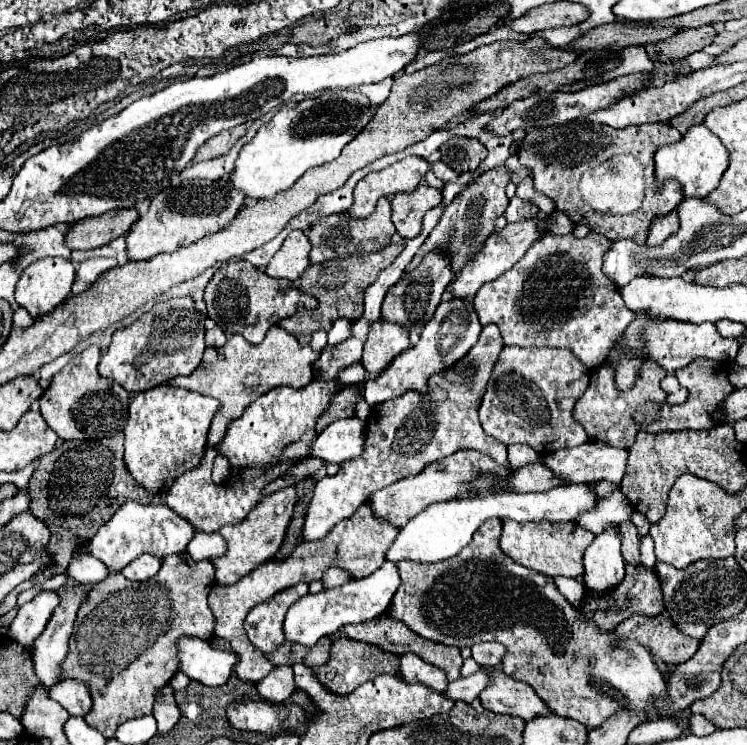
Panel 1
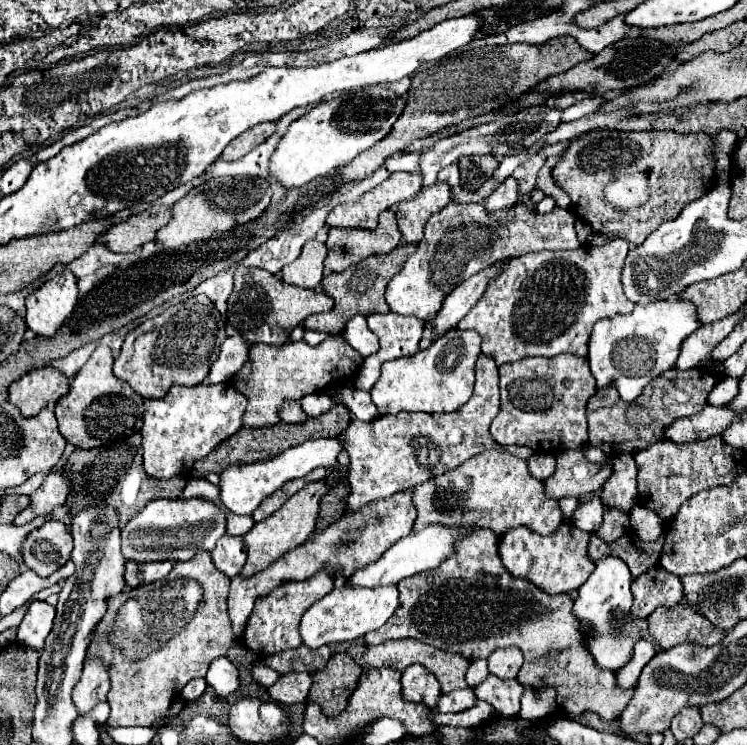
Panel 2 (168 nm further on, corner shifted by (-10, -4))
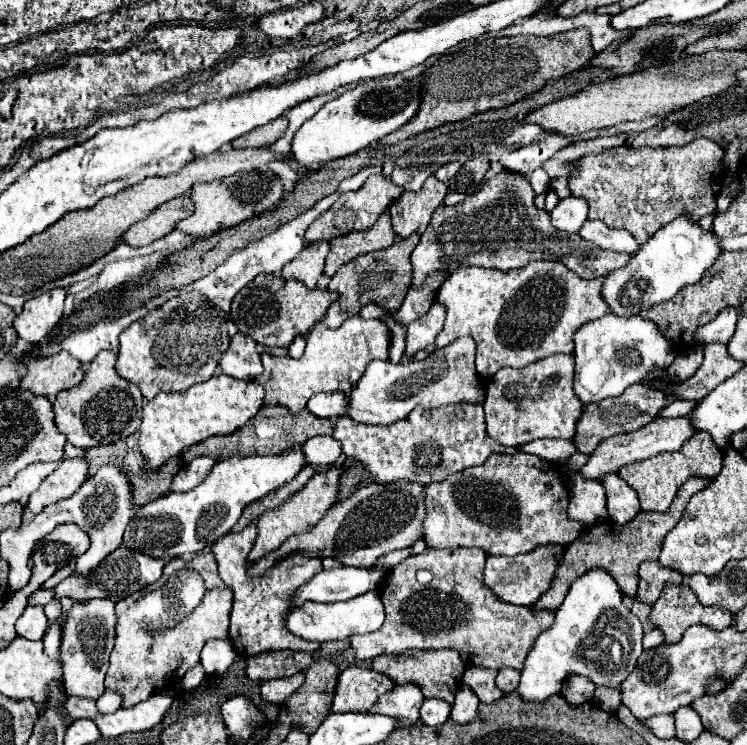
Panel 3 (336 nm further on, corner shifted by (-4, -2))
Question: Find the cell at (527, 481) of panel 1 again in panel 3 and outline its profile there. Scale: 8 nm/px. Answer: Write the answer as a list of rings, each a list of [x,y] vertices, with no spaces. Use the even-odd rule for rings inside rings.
[[[676,417],[676,419],[654,419],[652,423],[648,423],[646,427],[626,433],[626,435],[616,435],[610,439],[600,441],[600,445],[594,449],[594,453],[590,455],[588,463],[582,467],[582,475],[588,479],[600,479],[608,473],[616,473],[622,465],[628,465],[632,461],[642,461],[648,457],[654,457],[658,453],[664,451],[676,451],[684,445],[684,441],[688,437],[692,437],[694,429],[692,425],[688,425],[688,417]]]

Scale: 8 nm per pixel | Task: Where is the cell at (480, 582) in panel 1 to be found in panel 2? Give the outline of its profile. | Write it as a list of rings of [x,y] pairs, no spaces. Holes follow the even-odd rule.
[[[478,529],[474,531],[462,547],[458,547],[458,555],[454,559],[446,559],[440,567],[426,573],[416,573],[412,577],[406,577],[398,583],[400,589],[400,607],[396,613],[376,631],[370,631],[364,641],[366,645],[378,645],[388,639],[420,639],[428,645],[434,645],[444,651],[458,653],[466,659],[488,659],[490,653],[498,647],[516,645],[524,653],[524,667],[520,669],[520,683],[524,687],[552,687],[556,691],[556,705],[560,711],[566,711],[568,715],[576,717],[582,713],[596,713],[602,721],[614,721],[624,711],[628,701],[634,695],[636,687],[622,689],[616,681],[618,671],[610,671],[600,667],[594,657],[590,655],[586,647],[586,639],[590,633],[590,627],[580,621],[572,607],[574,599],[570,593],[546,593],[544,589],[536,587],[528,579],[518,579],[508,573],[508,569],[502,565],[498,543],[500,537],[492,529]]]

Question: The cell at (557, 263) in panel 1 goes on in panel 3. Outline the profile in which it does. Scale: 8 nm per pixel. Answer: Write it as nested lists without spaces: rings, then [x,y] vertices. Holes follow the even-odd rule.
[[[532,261],[512,273],[462,267],[438,291],[438,301],[446,309],[446,321],[434,349],[470,335],[476,341],[476,371],[484,379],[490,379],[502,367],[520,369],[554,353],[572,353],[574,333],[584,323],[608,313],[608,305],[600,297],[602,283],[604,277],[586,281],[560,261]]]

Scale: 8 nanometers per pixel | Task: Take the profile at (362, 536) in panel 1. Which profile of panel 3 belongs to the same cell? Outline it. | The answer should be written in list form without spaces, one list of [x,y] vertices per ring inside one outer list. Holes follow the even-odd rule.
[[[394,481],[394,483],[370,483],[358,489],[344,501],[338,501],[322,517],[322,521],[308,533],[292,535],[278,551],[268,553],[250,567],[250,575],[260,575],[278,559],[290,553],[312,553],[318,557],[332,557],[342,565],[350,567],[372,567],[376,559],[394,549],[406,549],[422,539],[422,523],[426,517],[426,487],[416,481]]]

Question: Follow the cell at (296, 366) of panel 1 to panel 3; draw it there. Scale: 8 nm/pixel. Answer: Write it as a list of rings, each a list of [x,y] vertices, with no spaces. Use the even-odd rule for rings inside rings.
[[[358,315],[350,317],[340,325],[338,329],[328,329],[324,323],[314,325],[312,333],[306,337],[306,351],[300,359],[292,357],[272,357],[262,353],[262,365],[264,373],[256,377],[260,385],[266,389],[264,405],[284,405],[292,411],[300,411],[306,407],[308,399],[316,393],[348,393],[352,385],[358,381],[358,377],[364,373],[368,361],[372,359],[388,359],[388,347],[390,347],[392,333],[382,321],[364,321]]]

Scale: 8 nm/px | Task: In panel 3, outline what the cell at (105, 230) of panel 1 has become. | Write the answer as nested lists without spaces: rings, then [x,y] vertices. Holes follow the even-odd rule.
[[[190,195],[176,197],[174,201],[168,201],[160,209],[152,211],[148,219],[132,225],[132,229],[128,229],[128,233],[124,235],[124,241],[132,247],[142,247],[152,241],[158,241],[164,235],[172,233],[176,223],[186,219],[192,213],[194,213],[194,203]]]

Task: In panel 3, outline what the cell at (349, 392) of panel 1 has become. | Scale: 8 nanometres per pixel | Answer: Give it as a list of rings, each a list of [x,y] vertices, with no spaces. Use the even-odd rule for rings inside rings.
[[[266,405],[242,429],[234,431],[232,435],[208,437],[206,441],[196,443],[182,453],[182,459],[186,463],[190,463],[192,459],[202,457],[202,455],[212,457],[214,461],[224,461],[230,457],[250,457],[250,455],[280,455],[280,453],[288,451],[290,447],[302,445],[306,439],[310,439],[314,435],[332,435],[330,421],[314,417],[312,413],[308,413],[308,409],[302,409],[300,413],[290,413],[282,405],[274,405],[274,407]]]

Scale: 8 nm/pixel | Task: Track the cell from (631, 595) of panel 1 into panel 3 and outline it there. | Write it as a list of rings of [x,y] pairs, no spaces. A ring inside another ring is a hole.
[[[644,561],[638,569],[638,577],[640,577],[640,585],[638,585],[638,601],[644,601],[648,605],[654,605],[656,599],[660,597],[664,585],[668,581],[672,583],[682,583],[682,575],[676,573],[674,569],[668,569],[664,565],[660,565],[658,561]]]

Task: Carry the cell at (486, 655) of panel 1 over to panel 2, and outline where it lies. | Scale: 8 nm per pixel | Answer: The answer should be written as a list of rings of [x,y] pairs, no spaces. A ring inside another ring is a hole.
[[[518,647],[496,649],[488,657],[488,669],[500,679],[514,679],[522,667],[522,651]]]

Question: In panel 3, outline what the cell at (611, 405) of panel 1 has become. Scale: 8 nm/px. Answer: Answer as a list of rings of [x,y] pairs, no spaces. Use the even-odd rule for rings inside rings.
[[[638,383],[630,385],[618,397],[610,397],[600,403],[586,405],[582,417],[576,423],[576,433],[574,433],[572,441],[580,453],[590,455],[600,441],[604,441],[612,435],[618,435],[618,433],[632,433],[632,431],[648,425],[650,421],[656,419],[658,411],[670,403],[672,403],[672,397],[664,397],[664,393],[656,393],[656,389],[648,389],[646,385],[638,385]]]

